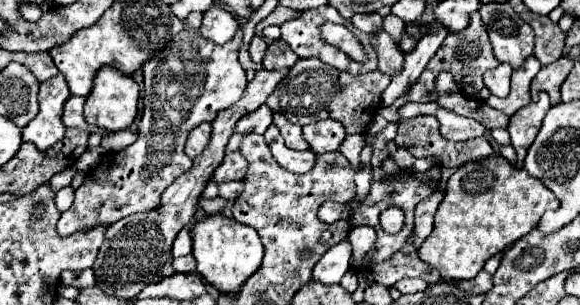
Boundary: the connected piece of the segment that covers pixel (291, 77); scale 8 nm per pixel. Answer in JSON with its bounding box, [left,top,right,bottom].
[267,59,389,135]

